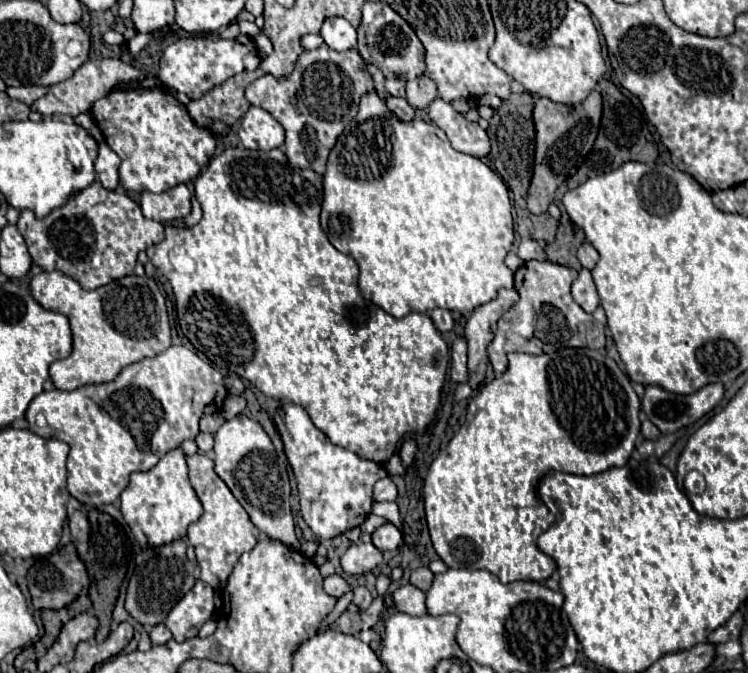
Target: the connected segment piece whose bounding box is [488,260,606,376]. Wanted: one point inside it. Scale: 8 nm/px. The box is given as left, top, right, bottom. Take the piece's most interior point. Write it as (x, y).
(545, 318)

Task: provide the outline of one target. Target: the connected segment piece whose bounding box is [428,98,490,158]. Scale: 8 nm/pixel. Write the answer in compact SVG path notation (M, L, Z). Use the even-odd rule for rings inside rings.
M436 98L428 106L428 116L446 132L454 150L470 154L474 158L486 158L490 154L490 138L486 130L482 130L478 122L466 120L452 108L452 104Z

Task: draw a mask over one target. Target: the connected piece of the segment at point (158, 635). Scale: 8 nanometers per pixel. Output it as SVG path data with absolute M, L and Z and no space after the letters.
M158 624L156 628L150 630L150 640L152 640L152 644L166 644L170 638L172 638L172 632L170 632L164 624Z

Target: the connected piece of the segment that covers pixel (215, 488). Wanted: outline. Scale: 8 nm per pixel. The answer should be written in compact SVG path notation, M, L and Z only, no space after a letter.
M192 454L186 458L190 468L190 484L196 490L204 514L188 526L188 540L196 550L196 560L200 566L200 578L210 584L214 590L222 590L232 574L232 568L242 552L248 552L256 546L260 530L252 524L248 512L240 506L240 502L228 492L228 486L214 472L214 460L204 454Z

